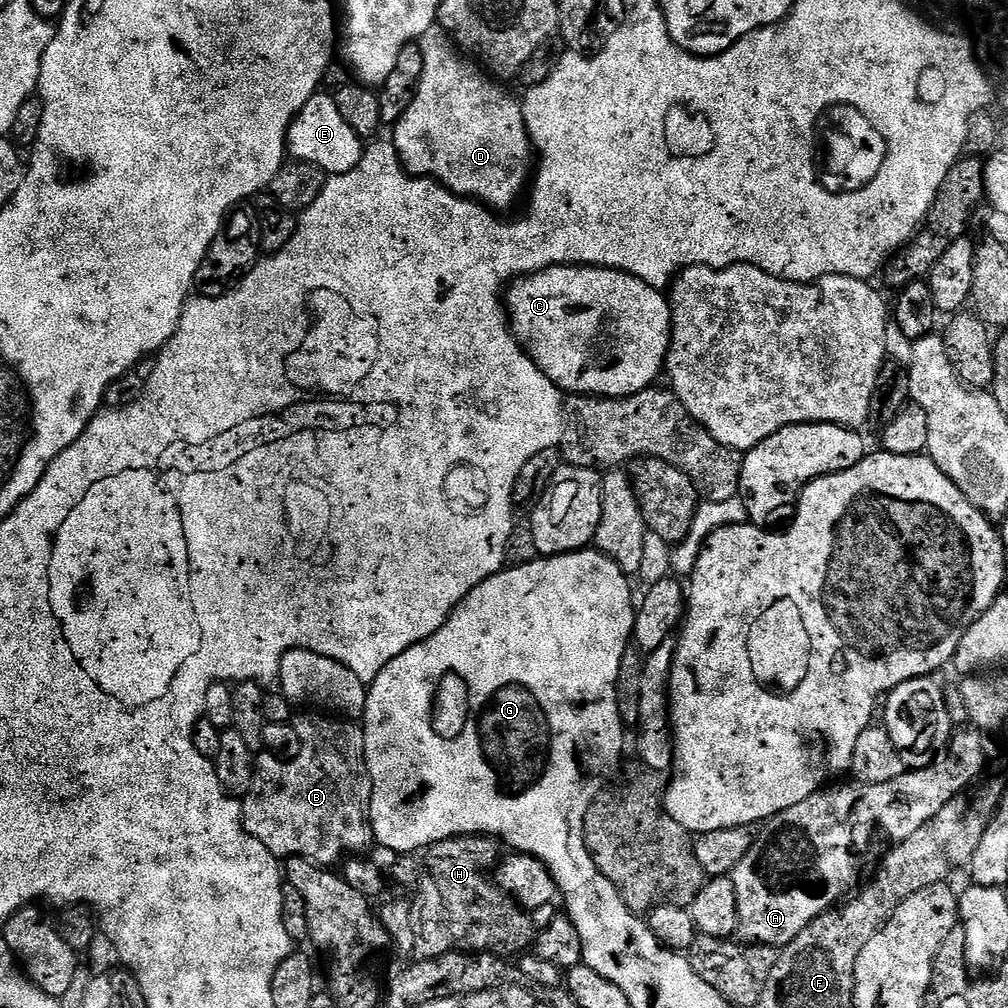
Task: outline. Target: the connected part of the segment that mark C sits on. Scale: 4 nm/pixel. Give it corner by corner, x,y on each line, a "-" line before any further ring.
556,264
553,268
547,268
541,272
535,272
532,276
522,276
519,280
512,281
506,292
506,311
510,321
512,335
520,343
521,349
527,352
530,359
537,364
554,382
554,386
564,394
578,396
610,396
619,398
633,396
639,392
653,387
657,383
656,375
663,373
668,358
668,343
672,337
672,309
668,297
661,289
646,286
638,278
634,278
625,272
619,272
613,268
589,268
583,264

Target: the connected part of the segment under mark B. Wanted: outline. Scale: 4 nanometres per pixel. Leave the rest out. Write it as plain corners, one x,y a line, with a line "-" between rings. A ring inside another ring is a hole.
316,710
305,712
308,712
305,716
297,715
294,720
294,727
300,739
300,752
298,755
285,760
271,754
260,754
255,757
256,773
254,774
254,782
250,786
250,790
242,798
244,828
250,835
256,836
258,842
262,842
262,846
266,846
266,850
273,852
277,858
297,856
303,860
309,860
311,864
317,866
336,866
349,854
364,854
366,853
364,851
370,846
373,847
374,844
372,826
368,823
370,781
368,778
368,767
364,765
364,730
359,723
353,722
348,718
337,718
332,714
321,714

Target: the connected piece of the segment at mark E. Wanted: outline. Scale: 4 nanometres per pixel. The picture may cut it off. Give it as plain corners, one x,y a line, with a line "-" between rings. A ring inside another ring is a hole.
317,94
302,106
302,110
296,113
292,125
288,128
287,151
292,160
310,162
318,166
323,172
333,176
341,176
354,166
358,166
362,151
362,138
350,130
350,126
342,118
338,106
334,106
334,98
331,94

